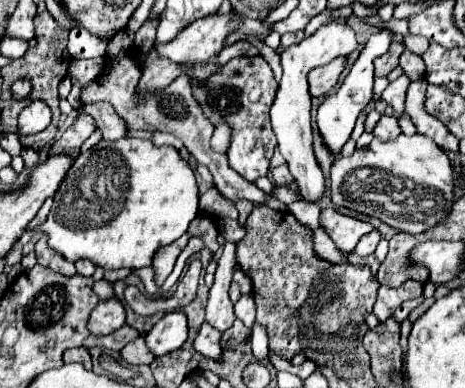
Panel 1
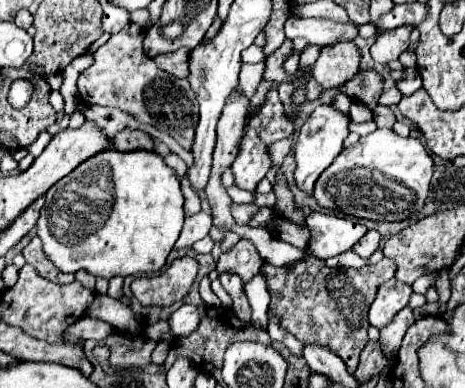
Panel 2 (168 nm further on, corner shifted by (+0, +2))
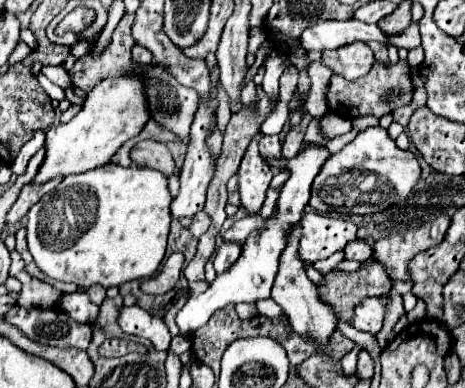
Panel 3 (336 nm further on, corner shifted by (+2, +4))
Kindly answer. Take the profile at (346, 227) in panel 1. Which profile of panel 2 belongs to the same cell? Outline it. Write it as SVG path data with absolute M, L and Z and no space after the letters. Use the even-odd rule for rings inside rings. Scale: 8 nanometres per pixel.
M313 211L307 217L307 225L313 237L309 253L323 261L353 249L353 245L367 233L367 227L361 223L319 211Z

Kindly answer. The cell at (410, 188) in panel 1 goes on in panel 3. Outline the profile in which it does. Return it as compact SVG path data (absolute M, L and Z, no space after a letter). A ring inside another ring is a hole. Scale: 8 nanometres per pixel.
M369 127L369 129L361 131L351 143L347 143L339 153L331 155L325 161L325 165L321 167L319 175L313 181L309 205L321 213L339 211L339 213L349 213L349 215L351 213L371 215L371 213L377 213L377 211L391 207L397 201L407 199L407 195L415 187L419 175L421 175L421 167L417 163L417 157L411 151L401 151L383 127Z

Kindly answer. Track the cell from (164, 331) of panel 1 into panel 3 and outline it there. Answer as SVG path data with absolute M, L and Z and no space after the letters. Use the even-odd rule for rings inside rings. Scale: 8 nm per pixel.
M307 147L303 153L299 153L297 157L292 159L281 158L276 160L272 157L266 159L266 163L272 167L287 168L291 171L289 181L283 185L283 191L277 199L277 211L265 219L265 227L259 231L253 231L247 241L243 243L243 251L239 255L239 259L221 275L217 275L217 279L209 285L209 289L205 293L199 295L191 295L189 301L183 305L183 309L175 315L175 323L179 327L181 335L191 335L193 331L197 331L199 327L203 327L209 317L231 303L255 303L259 299L267 299L279 269L279 257L283 253L283 249L287 247L287 239L289 239L289 231L293 227L299 225L301 215L303 215L303 207L309 201L309 191L311 191L311 183L315 179L315 175L319 173L319 169L323 167L323 163L327 161L329 151L325 147Z

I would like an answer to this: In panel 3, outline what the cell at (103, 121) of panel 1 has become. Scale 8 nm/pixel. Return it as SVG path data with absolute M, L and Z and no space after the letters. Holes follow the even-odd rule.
M141 141L133 151L131 151L131 159L135 165L141 167L149 167L149 169L157 169L161 173L165 173L167 177L171 177L173 173L179 175L179 167L175 165L169 149L165 143L157 143L157 141Z

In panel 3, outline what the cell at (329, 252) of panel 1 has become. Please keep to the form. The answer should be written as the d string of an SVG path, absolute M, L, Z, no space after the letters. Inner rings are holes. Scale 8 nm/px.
M255 215L255 217L243 217L243 219L235 221L229 231L223 233L223 239L225 241L239 241L239 243L243 243L247 239L247 235L251 231L255 231L257 227L261 227L261 225L263 225L263 217L259 217L259 215Z

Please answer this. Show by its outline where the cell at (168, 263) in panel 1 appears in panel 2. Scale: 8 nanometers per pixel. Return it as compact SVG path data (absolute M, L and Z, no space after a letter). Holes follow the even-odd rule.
M199 211L197 215L191 215L185 219L185 225L181 229L181 235L175 243L175 251L179 249L185 249L185 247L191 247L195 241L203 239L211 229L211 213L207 211Z

